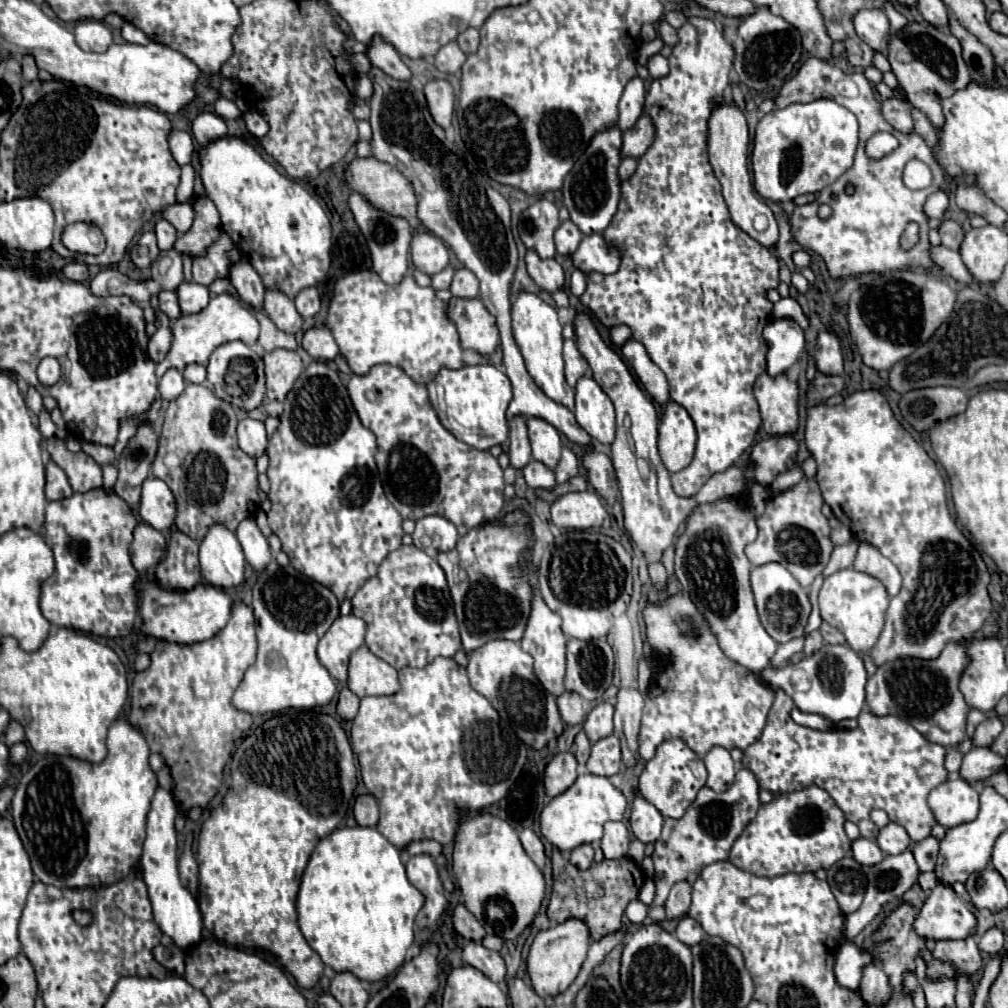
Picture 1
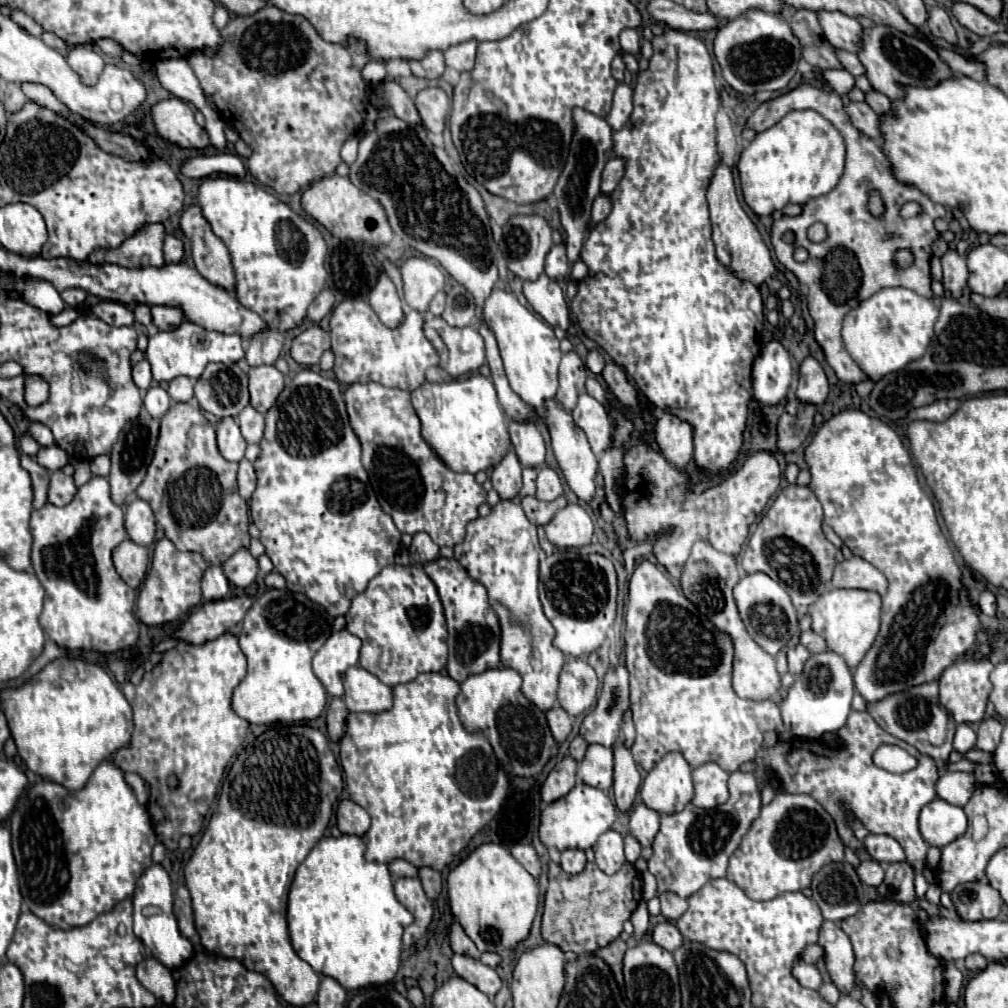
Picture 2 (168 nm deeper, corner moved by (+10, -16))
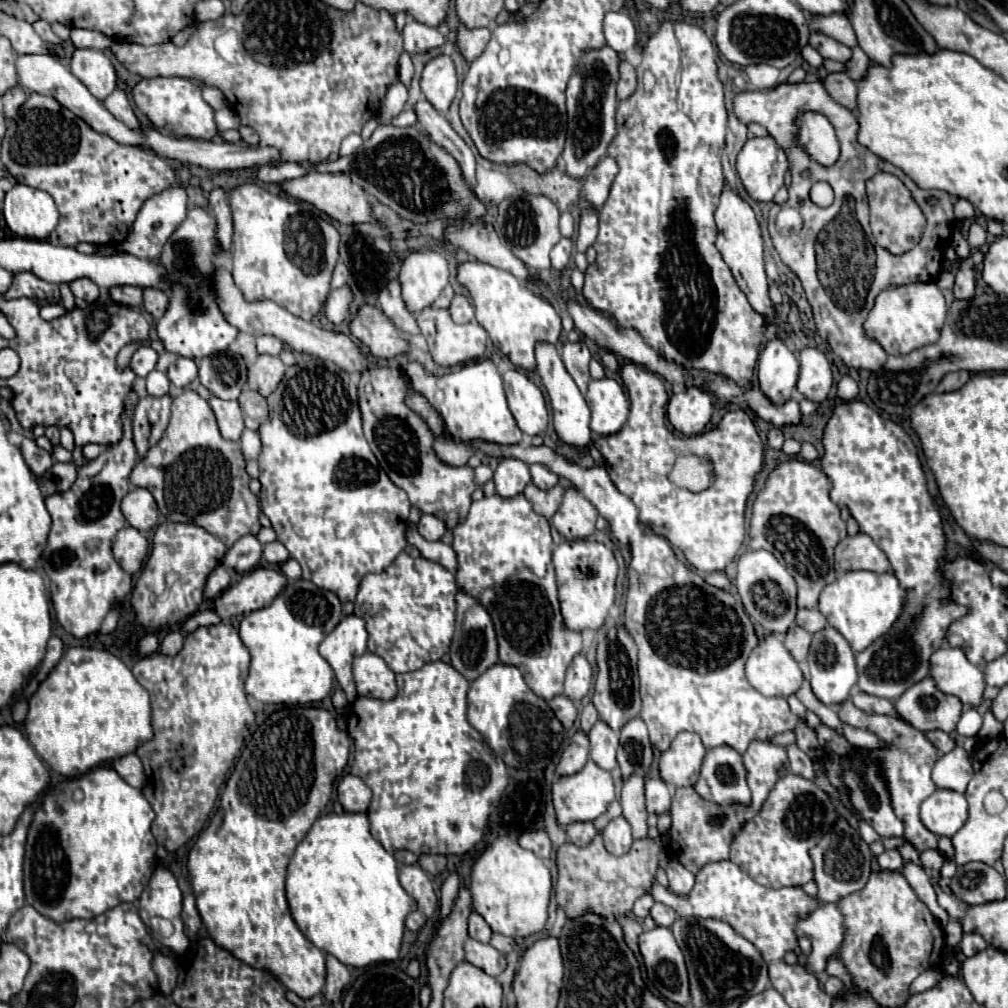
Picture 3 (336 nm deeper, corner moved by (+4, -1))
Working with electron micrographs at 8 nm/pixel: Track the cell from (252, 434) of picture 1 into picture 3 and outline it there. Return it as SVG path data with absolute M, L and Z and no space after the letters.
M211 397L209 405L217 417L219 423L219 431L225 439L231 441L239 441L245 425L243 425L243 413L239 409L237 401L223 401L219 397Z

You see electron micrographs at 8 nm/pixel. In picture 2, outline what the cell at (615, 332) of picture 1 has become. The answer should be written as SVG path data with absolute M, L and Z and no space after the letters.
M589 350L589 356L587 356L585 364L587 364L587 368L589 368L593 374L599 376L601 370L603 370L603 366L605 366L605 360L603 360L603 356L601 356L599 350Z

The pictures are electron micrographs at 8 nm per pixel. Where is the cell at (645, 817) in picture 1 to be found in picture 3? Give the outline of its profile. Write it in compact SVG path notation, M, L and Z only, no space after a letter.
M647 779L645 781L645 797L647 797L647 811L649 813L665 813L671 805L671 791L663 779Z

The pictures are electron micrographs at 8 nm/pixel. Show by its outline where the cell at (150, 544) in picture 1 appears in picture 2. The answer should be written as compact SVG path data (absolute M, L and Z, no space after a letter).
M123 540L113 552L113 564L117 574L131 586L137 588L149 568L149 552L145 546L139 546L131 540Z

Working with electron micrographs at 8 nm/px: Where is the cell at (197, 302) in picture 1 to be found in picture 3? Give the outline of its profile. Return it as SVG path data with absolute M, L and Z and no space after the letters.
M155 287L143 289L143 307L147 313L153 315L153 319L159 319L167 309L167 295Z

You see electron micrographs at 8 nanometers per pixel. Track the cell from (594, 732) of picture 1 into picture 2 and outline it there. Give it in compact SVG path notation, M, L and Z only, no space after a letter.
M617 666L615 672L605 674L599 702L581 724L581 736L585 738L585 742L611 748L621 734L619 732L621 714L627 708L629 708L629 672L625 666Z

